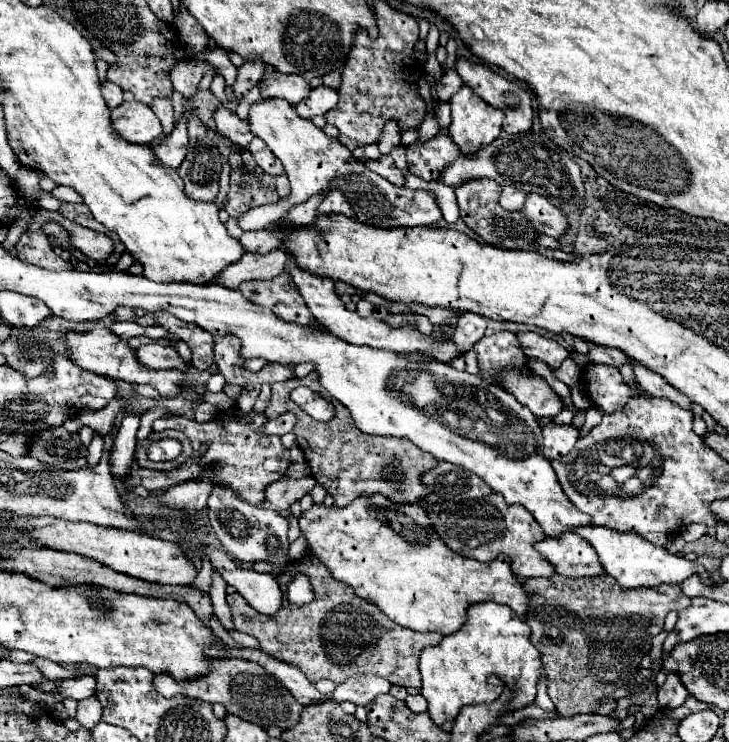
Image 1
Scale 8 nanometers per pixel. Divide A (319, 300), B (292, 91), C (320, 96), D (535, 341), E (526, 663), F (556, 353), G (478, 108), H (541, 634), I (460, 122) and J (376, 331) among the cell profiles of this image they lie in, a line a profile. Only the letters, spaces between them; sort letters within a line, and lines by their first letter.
A J
B
C
D F
E
G I
H

